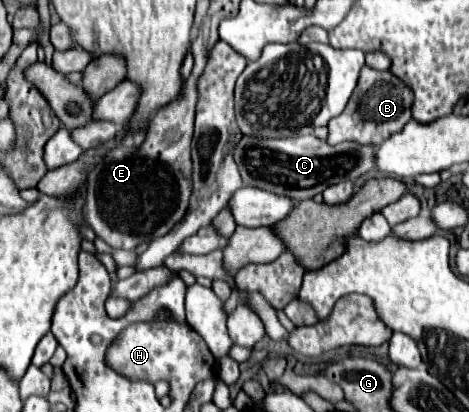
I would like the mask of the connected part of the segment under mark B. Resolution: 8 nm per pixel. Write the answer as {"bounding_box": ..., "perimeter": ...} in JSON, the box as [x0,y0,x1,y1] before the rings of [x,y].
{"bounding_box":[326,66,412,146],"perimeter":[[[364,66],[360,72],[358,86],[354,88],[354,94],[346,104],[344,112],[328,122],[326,142],[330,146],[336,146],[340,142],[378,146],[392,132],[402,130],[406,122],[410,122],[410,118],[412,118],[412,88],[408,88],[404,80],[394,76],[390,70],[376,70],[376,68]]]}

